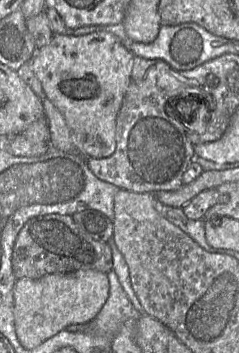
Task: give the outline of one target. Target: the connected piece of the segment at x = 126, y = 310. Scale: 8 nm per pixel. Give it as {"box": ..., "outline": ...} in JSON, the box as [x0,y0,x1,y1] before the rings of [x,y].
{"box":[87,269,136,336],"outline":[[[112,269],[107,273],[109,280],[109,295],[108,298],[91,322],[95,323],[95,326],[102,331],[100,332],[88,332],[87,334],[94,336],[101,336],[101,334],[111,334],[109,329],[112,329],[114,333],[118,333],[122,324],[131,316],[136,314],[134,306],[131,304],[131,300],[128,298],[124,291],[119,278],[115,271]]]}

